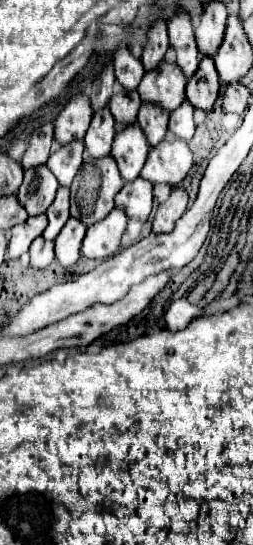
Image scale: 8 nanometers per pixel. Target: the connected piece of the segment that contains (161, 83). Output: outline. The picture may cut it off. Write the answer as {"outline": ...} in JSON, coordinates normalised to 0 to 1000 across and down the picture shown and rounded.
{"outline":[[[632,112],[617,127],[577,134],[545,156],[545,171],[561,185],[601,185],[680,204],[727,185],[735,141],[696,116]]]}

